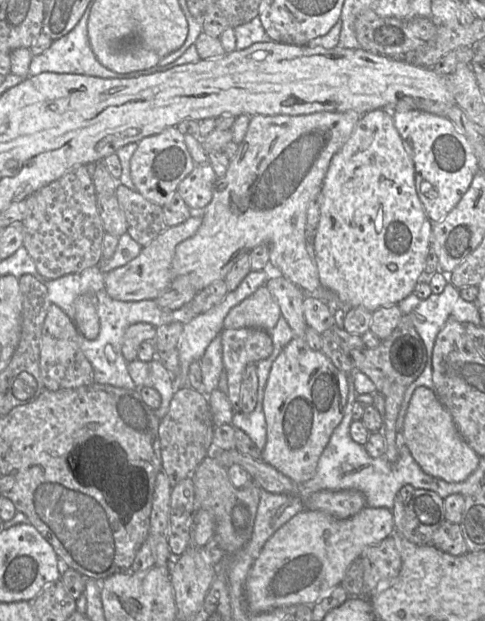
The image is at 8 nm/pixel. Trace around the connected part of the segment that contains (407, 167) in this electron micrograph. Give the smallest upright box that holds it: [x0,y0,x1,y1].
[314,109,433,312]

